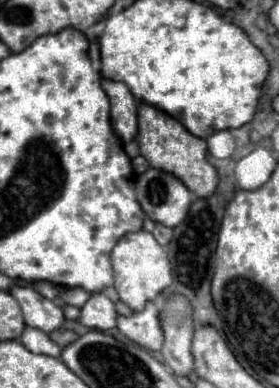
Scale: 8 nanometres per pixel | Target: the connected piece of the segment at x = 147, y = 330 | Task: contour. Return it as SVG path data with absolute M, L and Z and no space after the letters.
M150 301L142 311L132 315L118 315L118 331L130 341L138 343L148 351L160 351L162 347L162 329L158 323L158 307Z

